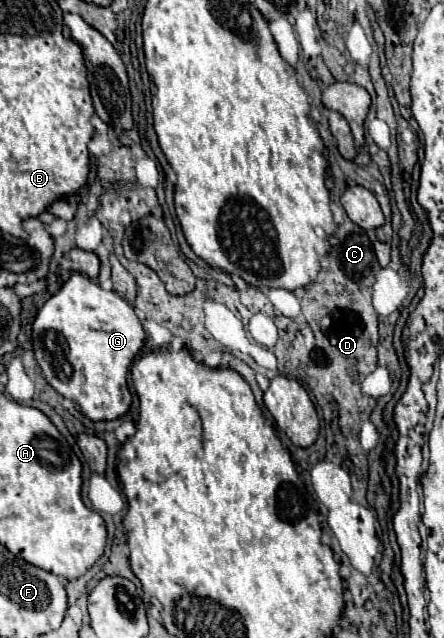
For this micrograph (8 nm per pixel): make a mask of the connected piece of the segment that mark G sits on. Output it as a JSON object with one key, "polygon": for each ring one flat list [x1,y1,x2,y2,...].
{"polygon":[[72,273,72,277,62,285,62,289,52,295,44,307,38,311,32,327,32,343,38,365,44,369,46,381,62,395,72,399,80,411,90,421,112,421,128,413,132,405,132,393,128,389,128,403,122,403,124,391,128,387,128,371,132,361,140,355,146,341,146,331,142,321,134,313,134,307,114,291,104,291,98,283,82,273]]}

